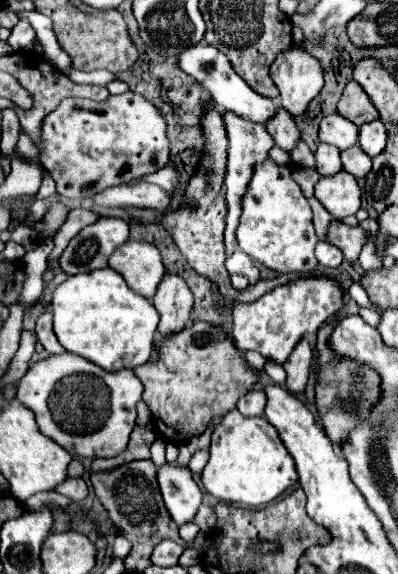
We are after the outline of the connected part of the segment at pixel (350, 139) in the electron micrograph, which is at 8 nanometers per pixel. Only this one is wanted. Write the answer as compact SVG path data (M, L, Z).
M329 114L321 120L319 140L331 146L337 146L339 150L347 150L357 144L357 132L359 128L345 116Z

